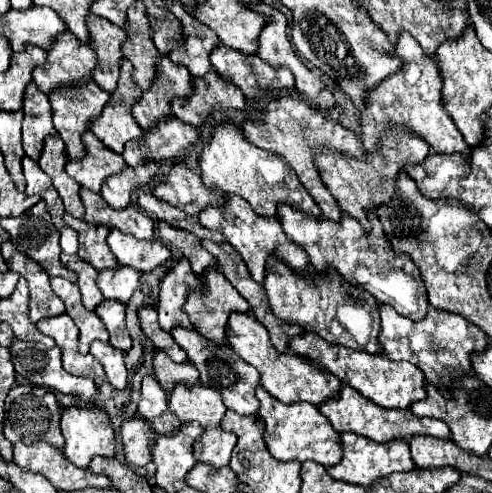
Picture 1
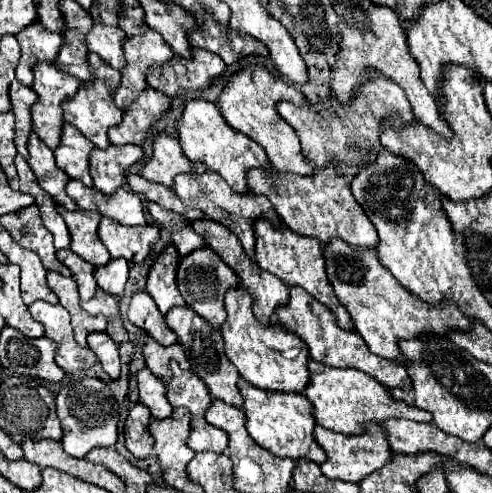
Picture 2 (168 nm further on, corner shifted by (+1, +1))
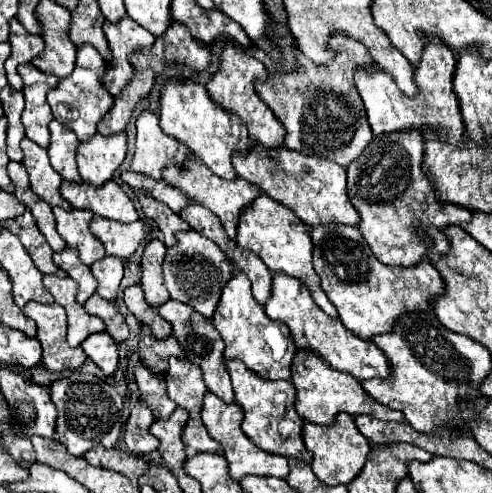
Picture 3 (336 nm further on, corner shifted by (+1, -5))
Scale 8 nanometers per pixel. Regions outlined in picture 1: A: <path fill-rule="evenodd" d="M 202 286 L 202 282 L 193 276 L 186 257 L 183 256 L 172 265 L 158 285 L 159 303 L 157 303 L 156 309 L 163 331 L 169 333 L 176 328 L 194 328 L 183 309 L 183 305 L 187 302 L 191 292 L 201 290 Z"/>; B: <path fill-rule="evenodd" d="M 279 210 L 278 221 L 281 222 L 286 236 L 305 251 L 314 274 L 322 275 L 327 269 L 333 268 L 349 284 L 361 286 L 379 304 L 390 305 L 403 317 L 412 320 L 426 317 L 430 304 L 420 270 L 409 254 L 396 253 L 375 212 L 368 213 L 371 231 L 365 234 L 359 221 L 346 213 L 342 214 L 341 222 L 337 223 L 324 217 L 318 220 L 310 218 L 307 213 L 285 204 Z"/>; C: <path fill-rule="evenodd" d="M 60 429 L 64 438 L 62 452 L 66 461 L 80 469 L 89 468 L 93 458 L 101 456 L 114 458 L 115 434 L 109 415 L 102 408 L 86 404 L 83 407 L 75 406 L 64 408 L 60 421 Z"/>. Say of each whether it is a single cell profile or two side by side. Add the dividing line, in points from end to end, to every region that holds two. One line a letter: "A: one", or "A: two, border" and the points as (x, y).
A: one
B: one
C: one

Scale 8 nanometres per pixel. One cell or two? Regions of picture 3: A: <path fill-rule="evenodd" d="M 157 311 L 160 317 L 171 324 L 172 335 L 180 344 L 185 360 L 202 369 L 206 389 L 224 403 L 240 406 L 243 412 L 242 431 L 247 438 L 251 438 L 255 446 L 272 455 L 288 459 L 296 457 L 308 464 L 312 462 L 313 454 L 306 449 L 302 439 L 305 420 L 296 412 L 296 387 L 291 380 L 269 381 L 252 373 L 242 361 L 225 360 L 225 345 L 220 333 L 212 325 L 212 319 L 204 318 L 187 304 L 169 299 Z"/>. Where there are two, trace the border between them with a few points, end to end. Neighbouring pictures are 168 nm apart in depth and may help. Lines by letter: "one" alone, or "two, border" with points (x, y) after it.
A: two, border (225, 360), (224, 363), (227, 367), (235, 402)

